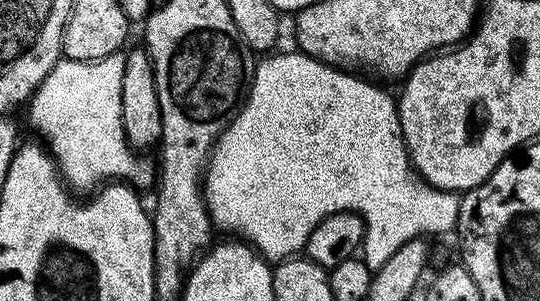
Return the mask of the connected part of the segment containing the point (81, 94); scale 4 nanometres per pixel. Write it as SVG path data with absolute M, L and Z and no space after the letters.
M121 52L108 55L99 61L63 59L58 62L56 67L52 67L50 74L40 83L40 87L28 102L30 121L34 124L35 131L43 137L41 140L44 142L45 148L54 158L54 163L58 166L58 172L63 182L71 190L90 189L89 191L94 191L103 183L114 183L119 179L134 187L155 184L155 166L153 169L148 162L138 158L141 156L127 141L124 131L122 112L120 111L120 83L125 62L126 58Z

